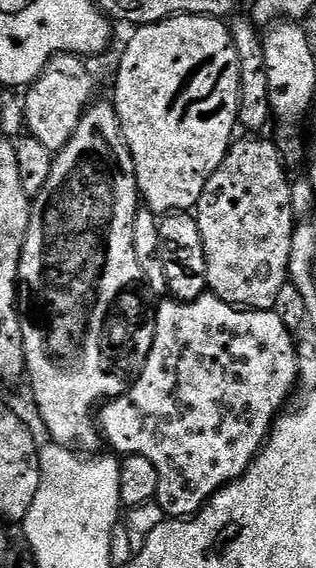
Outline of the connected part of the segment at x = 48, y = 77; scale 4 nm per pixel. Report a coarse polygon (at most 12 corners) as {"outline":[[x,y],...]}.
{"outline":[[54,56],[25,89],[29,135],[57,154],[94,96],[85,59]]}

